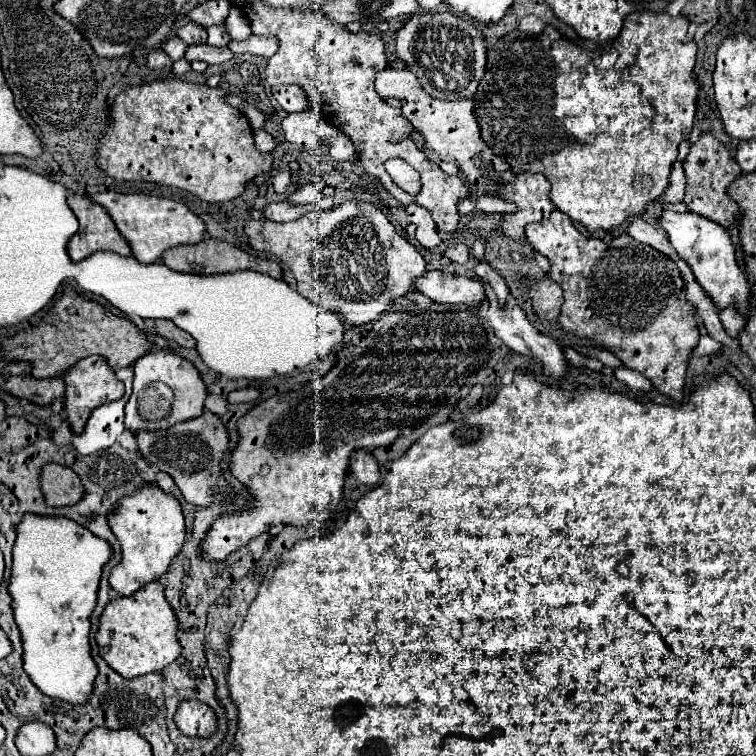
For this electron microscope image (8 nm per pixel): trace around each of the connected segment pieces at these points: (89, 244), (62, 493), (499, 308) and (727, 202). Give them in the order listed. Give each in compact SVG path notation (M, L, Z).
M70 195L68 207L80 221L78 233L68 241L68 255L72 261L82 261L94 251L114 251L118 255L132 253L106 209L82 195Z
M48 463L42 469L42 493L46 497L46 503L54 507L66 507L76 505L82 499L82 481L80 477L58 463Z
M484 283L484 293L486 293L488 305L490 305L490 311L488 311L486 319L488 319L488 323L492 325L494 335L500 337L500 339L502 339L512 351L522 353L522 355L532 355L532 357L536 357L538 361L542 361L542 365L544 365L544 373L546 373L546 375L552 375L552 377L560 379L560 377L566 373L566 365L568 365L568 363L566 363L566 359L564 359L562 349L558 347L558 343L556 343L550 335L538 331L538 329L532 325L532 321L528 319L526 311L518 307L518 303L516 303L516 299L514 299L512 295L508 295L506 303L500 305L496 293L494 293L486 283Z
M702 133L696 143L692 143L686 159L684 159L684 171L686 171L686 195L684 203L688 205L690 211L710 217L712 221L730 227L730 225L740 225L742 221L742 211L738 209L736 201L728 195L728 185L742 173L738 169L738 163L732 159L730 149L720 143L712 133Z

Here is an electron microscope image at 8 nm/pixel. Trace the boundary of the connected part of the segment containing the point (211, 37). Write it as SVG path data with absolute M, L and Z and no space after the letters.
M214 25L214 27L208 29L208 45L214 45L214 47L226 47L228 41L230 41L230 39L226 37L222 25Z

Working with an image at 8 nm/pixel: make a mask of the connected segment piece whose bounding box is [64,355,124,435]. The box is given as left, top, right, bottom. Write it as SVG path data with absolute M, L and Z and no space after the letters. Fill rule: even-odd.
M90 355L84 361L78 361L78 365L74 365L66 375L66 395L64 395L64 409L68 413L68 421L72 425L72 431L78 435L82 433L90 413L110 401L118 401L124 395L124 383L116 377L114 369L108 365L107 360L102 356Z

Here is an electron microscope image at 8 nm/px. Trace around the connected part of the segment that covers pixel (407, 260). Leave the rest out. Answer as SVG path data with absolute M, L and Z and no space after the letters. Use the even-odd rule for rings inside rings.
M348 199L332 211L312 211L290 223L276 223L270 219L250 219L244 227L252 249L272 253L280 257L292 271L298 293L308 297L312 303L338 311L350 325L366 325L380 317L380 313L390 311L392 301L408 291L414 291L414 277L426 271L426 261L422 253L406 237L398 235L394 225L386 215L368 201Z

